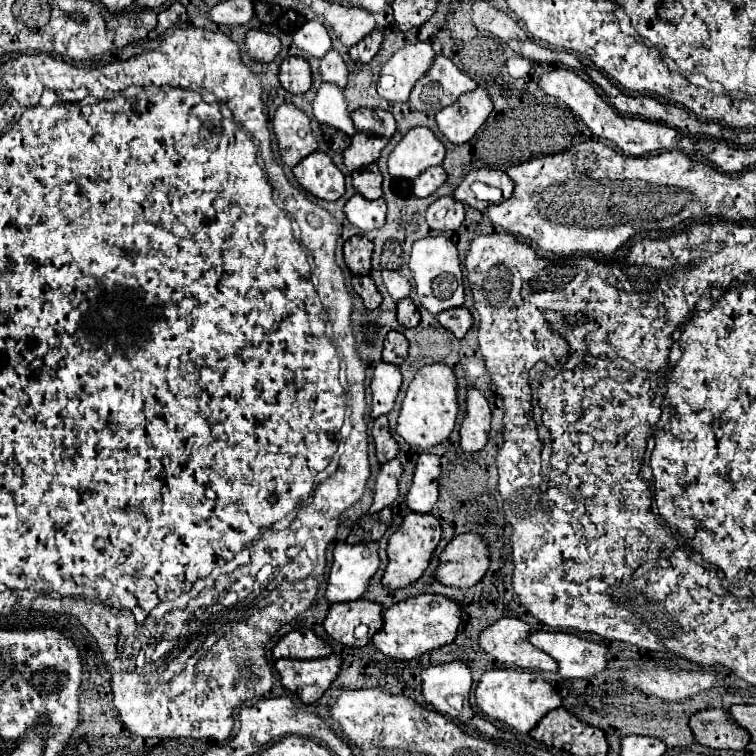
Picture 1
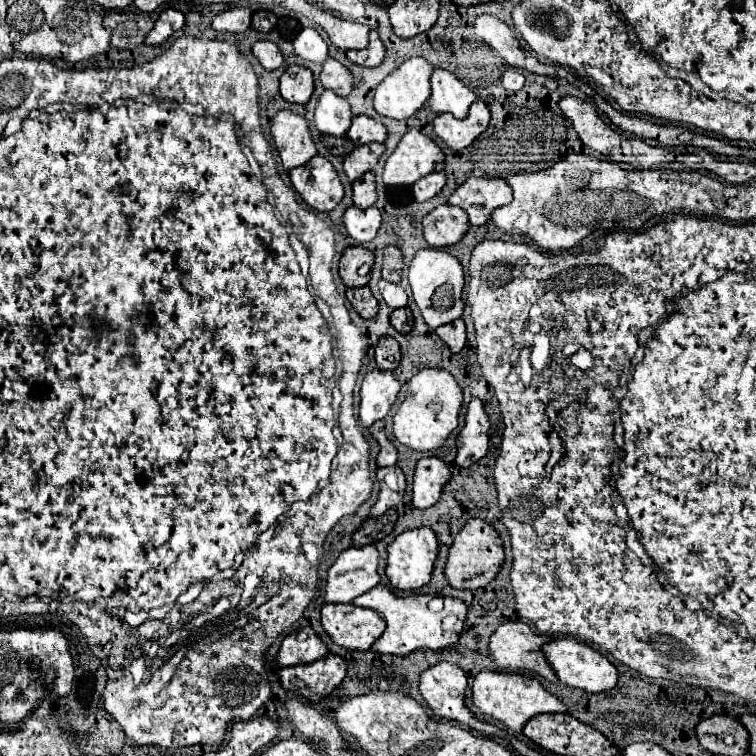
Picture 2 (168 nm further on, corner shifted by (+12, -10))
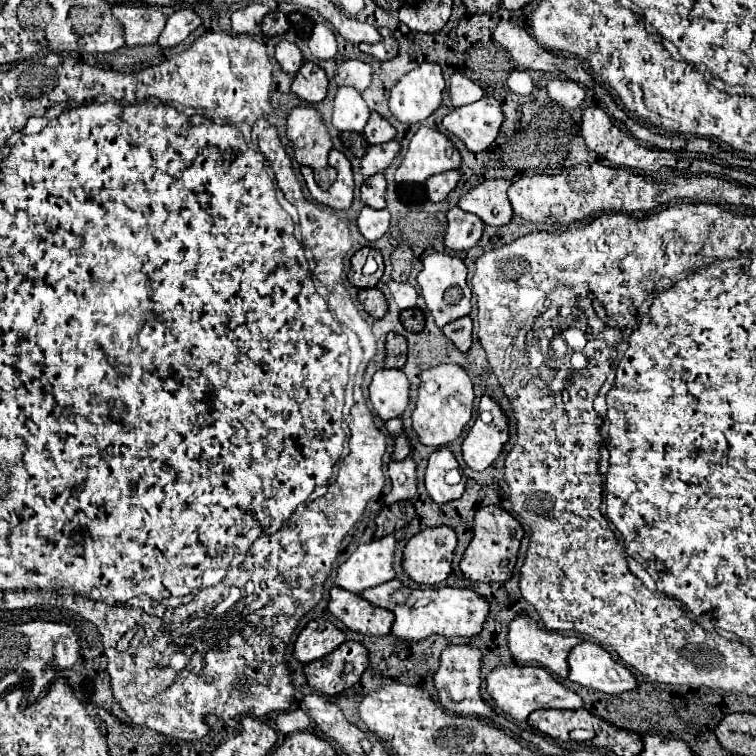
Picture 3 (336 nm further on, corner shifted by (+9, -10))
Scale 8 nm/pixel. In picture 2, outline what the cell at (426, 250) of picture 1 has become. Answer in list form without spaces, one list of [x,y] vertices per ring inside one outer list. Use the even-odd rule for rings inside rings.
[[[424,248],[418,250],[414,256],[410,270],[408,270],[408,280],[412,288],[412,296],[430,328],[438,328],[442,324],[448,324],[456,318],[462,316],[464,310],[464,300],[462,300],[462,288],[464,288],[464,270],[462,264],[448,254],[446,250],[436,250],[436,248]]]

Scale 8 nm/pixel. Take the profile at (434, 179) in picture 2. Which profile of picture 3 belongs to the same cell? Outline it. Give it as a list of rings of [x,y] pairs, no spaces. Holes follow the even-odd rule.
[[[451,170],[447,174],[437,174],[433,178],[427,178],[425,186],[427,186],[427,196],[431,202],[441,202],[449,196],[449,192],[457,186],[459,182],[459,172]]]

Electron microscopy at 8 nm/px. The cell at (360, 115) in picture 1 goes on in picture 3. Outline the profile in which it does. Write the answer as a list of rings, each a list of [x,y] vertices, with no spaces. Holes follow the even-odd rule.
[[[371,112],[367,126],[363,130],[363,136],[369,144],[385,144],[395,138],[395,128],[385,118],[381,118],[377,112]]]

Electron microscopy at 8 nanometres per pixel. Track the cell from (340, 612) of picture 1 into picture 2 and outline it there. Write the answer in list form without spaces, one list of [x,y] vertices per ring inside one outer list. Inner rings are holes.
[[[324,604],[322,626],[338,646],[352,650],[368,650],[384,632],[386,622],[368,608],[348,604]]]

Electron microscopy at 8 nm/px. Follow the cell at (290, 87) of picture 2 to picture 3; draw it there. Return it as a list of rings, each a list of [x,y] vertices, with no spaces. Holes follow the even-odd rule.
[[[303,62],[303,66],[299,68],[299,72],[293,78],[291,92],[309,104],[321,102],[327,94],[325,72],[313,62]]]

